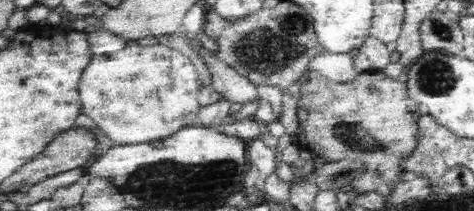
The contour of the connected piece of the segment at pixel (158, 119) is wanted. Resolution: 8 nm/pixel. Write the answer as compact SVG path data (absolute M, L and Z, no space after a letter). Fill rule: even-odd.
M131 43L131 45L126 45L121 51L118 51L113 56L105 56L94 54L90 64L84 69L81 74L79 93L80 100L82 101L82 113L89 116L94 124L99 127L105 135L113 141L113 145L135 145L139 143L145 143L153 140L160 140L163 137L169 137L173 135L177 129L185 127L185 125L201 126L201 121L197 118L197 113L201 109L201 104L199 104L197 91L199 91L199 77L197 76L197 70L195 70L195 65L191 63L189 57L185 56L181 51L177 49L172 49L167 47L167 45L158 44L143 46L140 44Z

